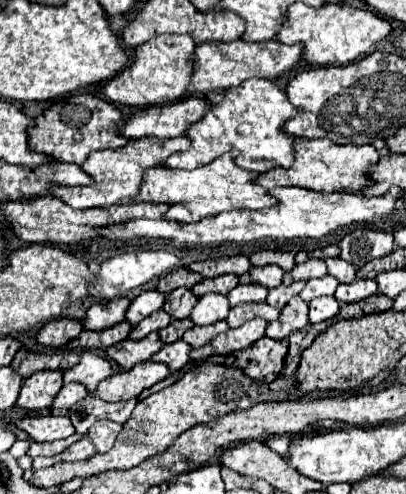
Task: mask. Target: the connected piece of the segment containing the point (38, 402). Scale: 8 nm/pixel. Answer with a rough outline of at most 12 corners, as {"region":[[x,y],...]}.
{"region":[[46,370],[24,380],[18,406],[50,408],[62,372]]}

